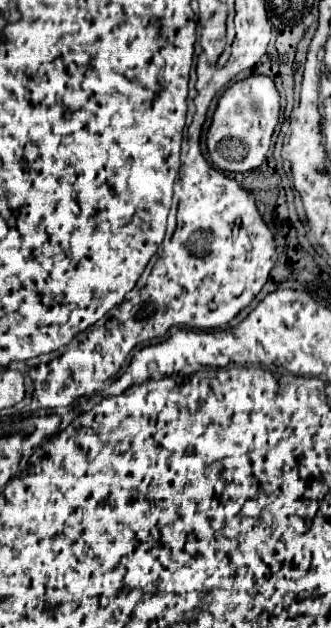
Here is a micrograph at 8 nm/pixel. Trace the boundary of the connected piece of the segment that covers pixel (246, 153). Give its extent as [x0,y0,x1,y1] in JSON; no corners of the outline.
[207,75,279,173]

